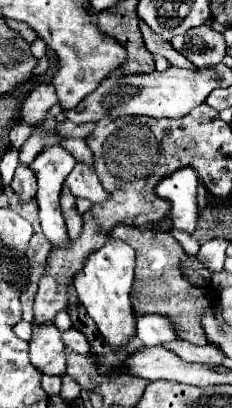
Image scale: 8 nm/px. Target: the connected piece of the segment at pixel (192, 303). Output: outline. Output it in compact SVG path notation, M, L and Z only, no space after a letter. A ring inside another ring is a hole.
M116 226L112 230L112 238L130 244L136 250L136 272L130 292L134 314L162 314L170 318L170 322L174 322L178 330L182 330L182 340L188 340L192 344L208 344L204 328L200 324L200 314L204 308L212 306L212 298L208 294L208 288L198 288L186 276L182 276L182 246L166 232L140 230L132 226Z

